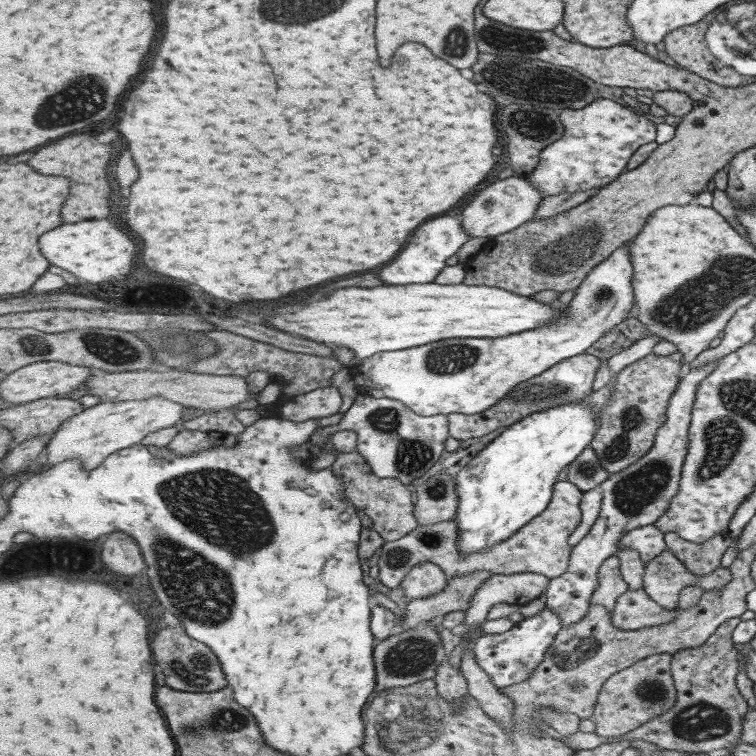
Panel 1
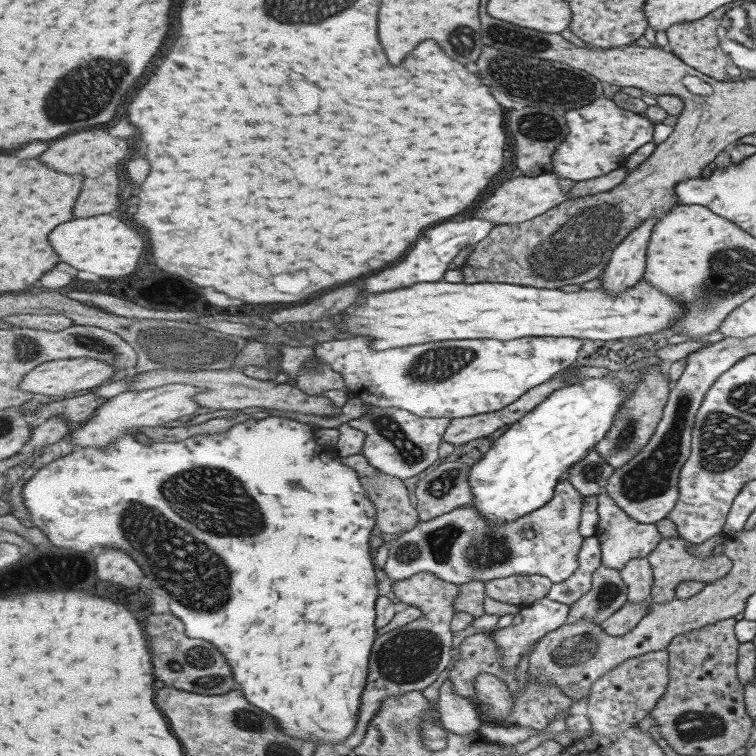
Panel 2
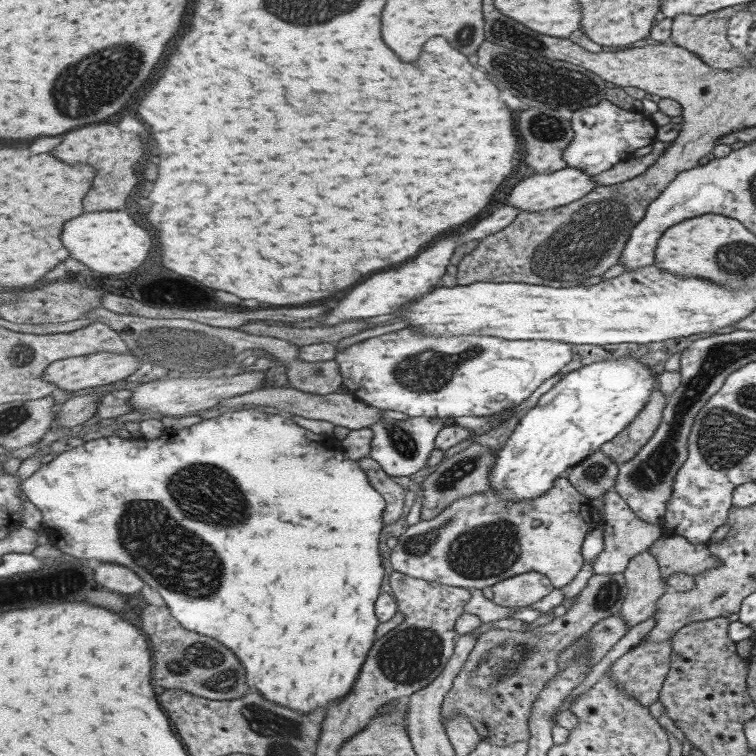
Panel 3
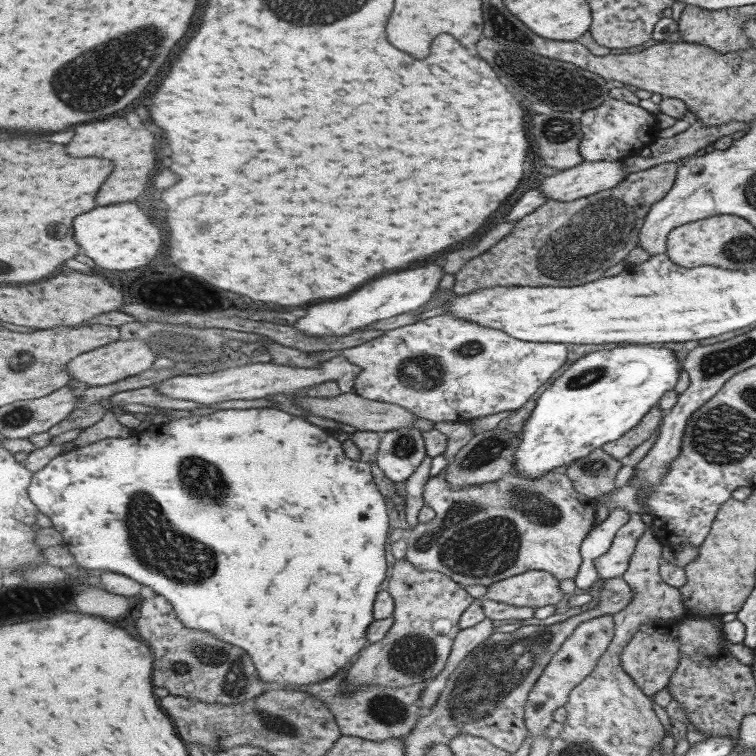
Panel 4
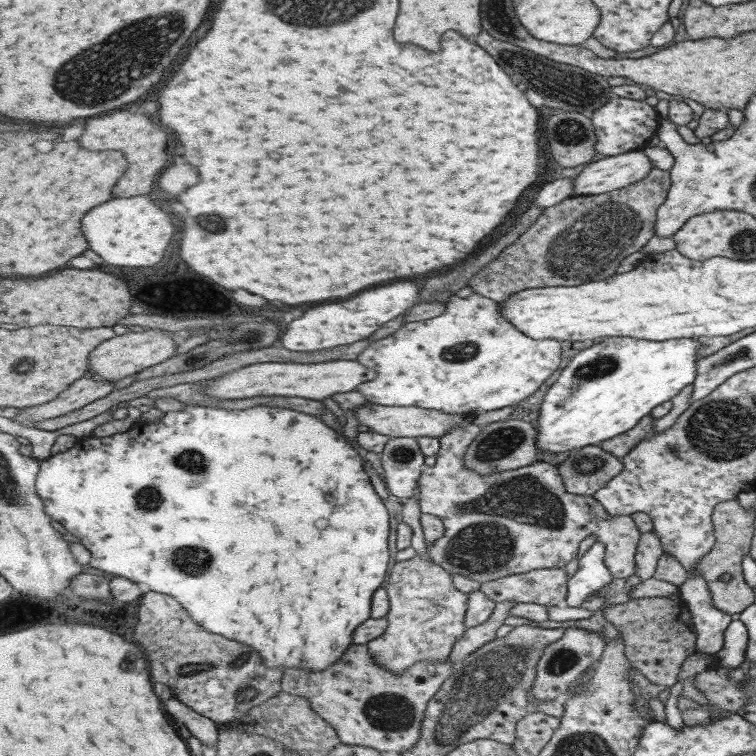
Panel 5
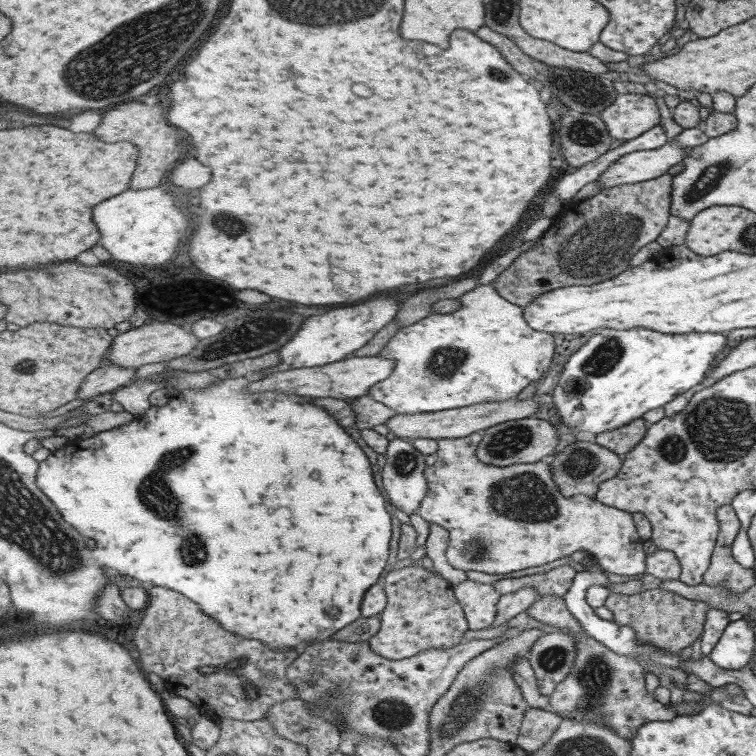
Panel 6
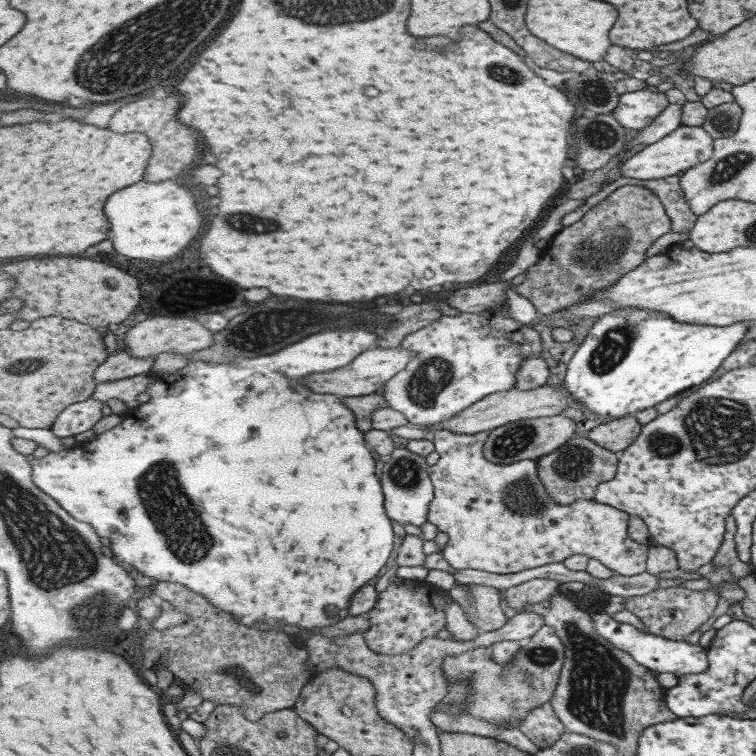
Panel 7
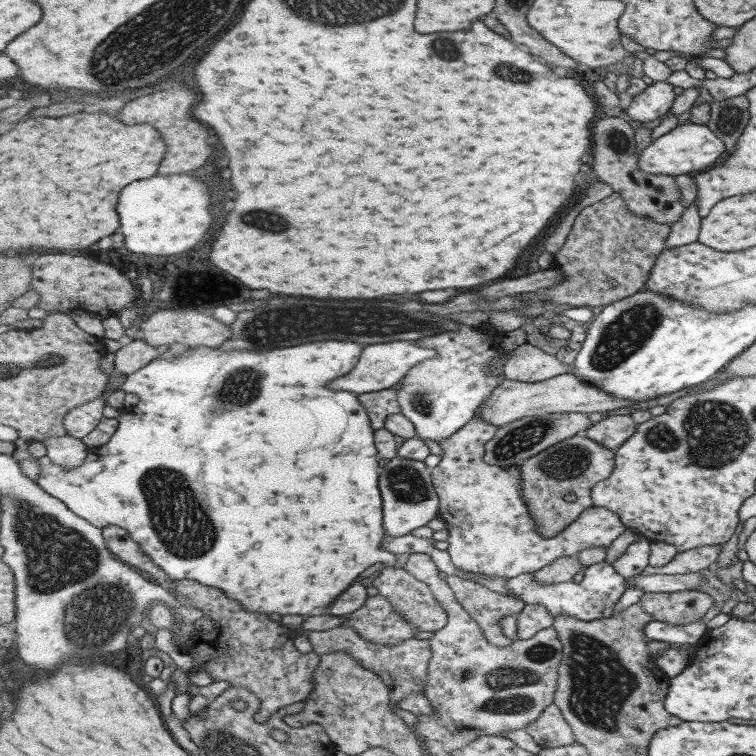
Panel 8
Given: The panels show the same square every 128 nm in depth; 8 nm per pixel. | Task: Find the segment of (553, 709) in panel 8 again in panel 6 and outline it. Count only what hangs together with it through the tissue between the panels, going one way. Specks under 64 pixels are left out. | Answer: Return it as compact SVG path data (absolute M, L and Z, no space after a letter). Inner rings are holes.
M530 707L523 719L517 745L531 754L537 753L551 740L564 719L550 708Z

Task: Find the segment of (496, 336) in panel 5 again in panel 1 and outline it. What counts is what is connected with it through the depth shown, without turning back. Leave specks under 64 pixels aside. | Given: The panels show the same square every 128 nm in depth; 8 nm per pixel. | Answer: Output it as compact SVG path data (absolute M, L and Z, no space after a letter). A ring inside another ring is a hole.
M629 242L591 270L566 305L570 315L554 325L510 334L509 337L443 339L410 349L377 353L362 360L358 366L351 366L354 352L350 348L335 346L332 348L334 358L353 369L361 394L404 402L417 414L474 415L486 411L509 396L522 381L529 381L559 362L583 354L607 331L630 316L634 295L629 284L631 264L627 246L630 246Z

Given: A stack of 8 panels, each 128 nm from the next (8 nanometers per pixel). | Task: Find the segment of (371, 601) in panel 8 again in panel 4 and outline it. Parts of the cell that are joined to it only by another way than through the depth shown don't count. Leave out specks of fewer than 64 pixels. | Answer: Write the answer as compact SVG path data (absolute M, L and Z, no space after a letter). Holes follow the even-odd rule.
M406 559L396 561L388 584L396 604L395 625L383 640L370 643L354 660L346 690L356 690L360 686L408 687L437 678L446 667L460 633L460 620L475 599L453 578L435 570L419 570Z

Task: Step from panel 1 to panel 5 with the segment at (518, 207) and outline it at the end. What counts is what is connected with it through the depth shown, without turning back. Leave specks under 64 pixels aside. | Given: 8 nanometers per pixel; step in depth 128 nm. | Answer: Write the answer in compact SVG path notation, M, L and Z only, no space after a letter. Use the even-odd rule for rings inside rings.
M641 149L598 157L576 175L574 191L579 196L610 193L641 181L653 168Z

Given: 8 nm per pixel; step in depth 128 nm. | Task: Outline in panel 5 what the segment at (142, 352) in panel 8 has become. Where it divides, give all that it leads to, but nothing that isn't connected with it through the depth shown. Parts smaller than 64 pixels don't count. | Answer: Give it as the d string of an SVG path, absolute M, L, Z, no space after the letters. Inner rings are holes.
M83 377L75 381L69 389L55 398L54 401L36 407L25 407L12 419L27 427L30 424L35 424L35 422L41 422L41 420L65 416L71 410L79 410L79 408L83 408L83 406L87 406L87 404L91 404L99 398L109 396L111 392L113 392L112 380L97 381L91 377Z

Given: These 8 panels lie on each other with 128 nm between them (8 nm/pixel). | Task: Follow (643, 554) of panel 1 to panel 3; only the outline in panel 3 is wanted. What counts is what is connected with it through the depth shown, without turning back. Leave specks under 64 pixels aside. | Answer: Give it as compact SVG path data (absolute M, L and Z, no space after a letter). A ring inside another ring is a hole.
M608 490L602 497L604 514L602 515L603 536L605 548L603 552L591 562L593 574L617 574L625 570L626 564L633 556L647 551L651 544L662 534L659 523L648 524L629 510L627 503L612 490Z

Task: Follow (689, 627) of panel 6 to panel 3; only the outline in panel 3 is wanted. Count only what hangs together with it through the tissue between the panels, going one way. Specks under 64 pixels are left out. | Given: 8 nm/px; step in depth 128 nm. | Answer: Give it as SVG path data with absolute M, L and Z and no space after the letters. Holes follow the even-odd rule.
M669 639L661 642L643 642L633 646L611 663L608 674L614 679L614 685L618 687L618 690L622 690L623 694L630 694L643 706L649 706L658 700L661 694L662 682L670 670L670 654Z

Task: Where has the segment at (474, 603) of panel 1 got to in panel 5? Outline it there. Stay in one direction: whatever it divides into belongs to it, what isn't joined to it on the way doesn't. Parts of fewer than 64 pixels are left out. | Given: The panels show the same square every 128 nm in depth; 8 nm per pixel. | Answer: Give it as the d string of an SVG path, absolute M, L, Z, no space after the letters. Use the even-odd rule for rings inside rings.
M563 568L539 569L482 583L481 591L496 603L511 600L555 607L565 604L569 581Z

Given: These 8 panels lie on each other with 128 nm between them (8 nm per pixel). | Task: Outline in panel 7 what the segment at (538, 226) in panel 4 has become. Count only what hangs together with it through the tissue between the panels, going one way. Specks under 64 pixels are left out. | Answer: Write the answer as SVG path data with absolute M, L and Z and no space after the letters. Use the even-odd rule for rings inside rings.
M625 184L613 190L596 205L593 205L576 223L564 227L561 234L549 240L539 260L528 269L526 279L516 286L516 291L523 294L537 307L541 315L582 303L590 299L599 289L607 289L619 278L645 262L645 251L651 243L669 230L669 218L663 214L657 195L645 186Z

